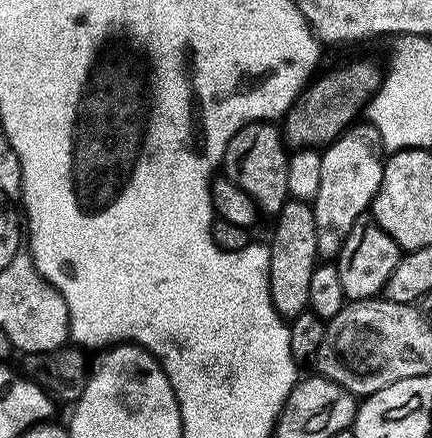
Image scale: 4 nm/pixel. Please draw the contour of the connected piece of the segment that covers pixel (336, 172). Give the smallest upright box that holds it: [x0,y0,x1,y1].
[311,126,385,248]

